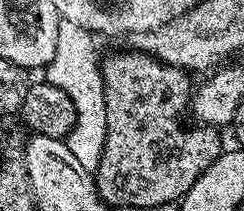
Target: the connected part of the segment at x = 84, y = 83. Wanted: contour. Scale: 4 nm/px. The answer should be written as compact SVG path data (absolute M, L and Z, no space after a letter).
M62 21L59 28L59 44L47 67L47 81L63 88L71 104L75 104L77 119L73 121L71 132L64 141L70 150L72 161L89 174L94 173L101 162L107 136L107 87L102 77L103 66L99 58L97 62L97 45L99 42L93 32L79 27L76 23Z

